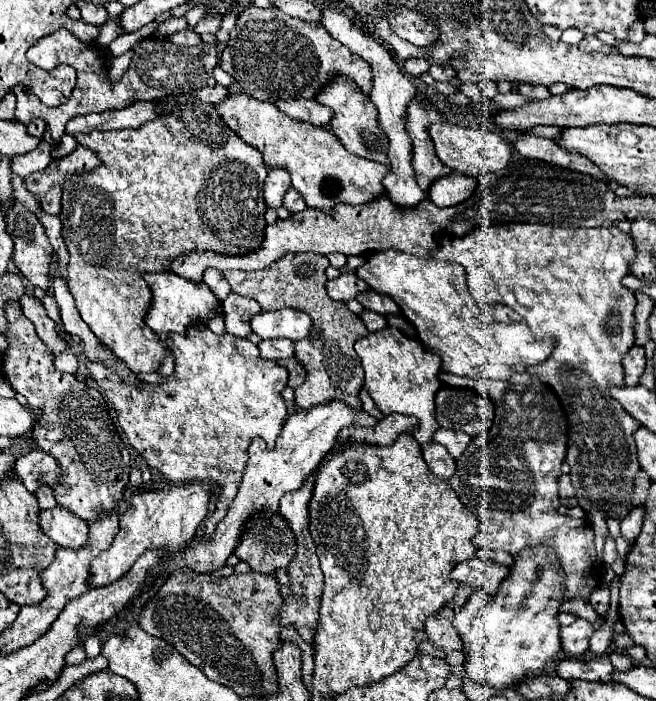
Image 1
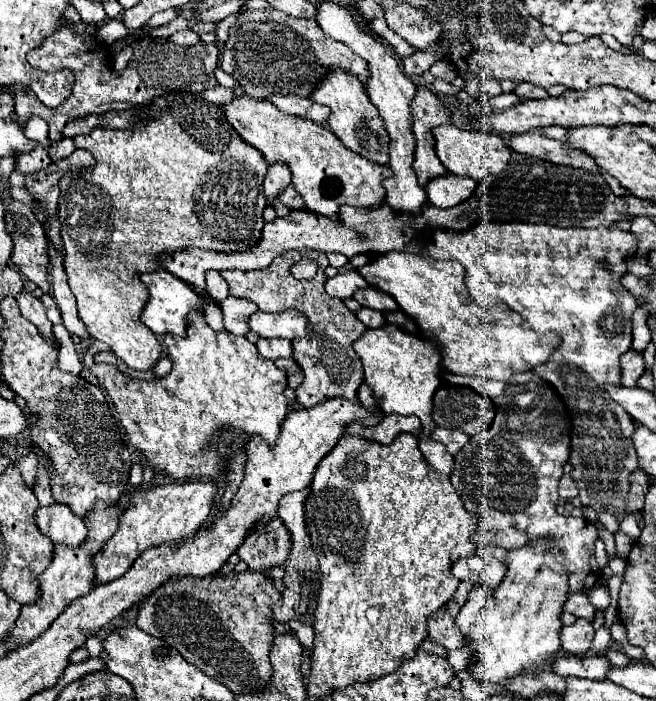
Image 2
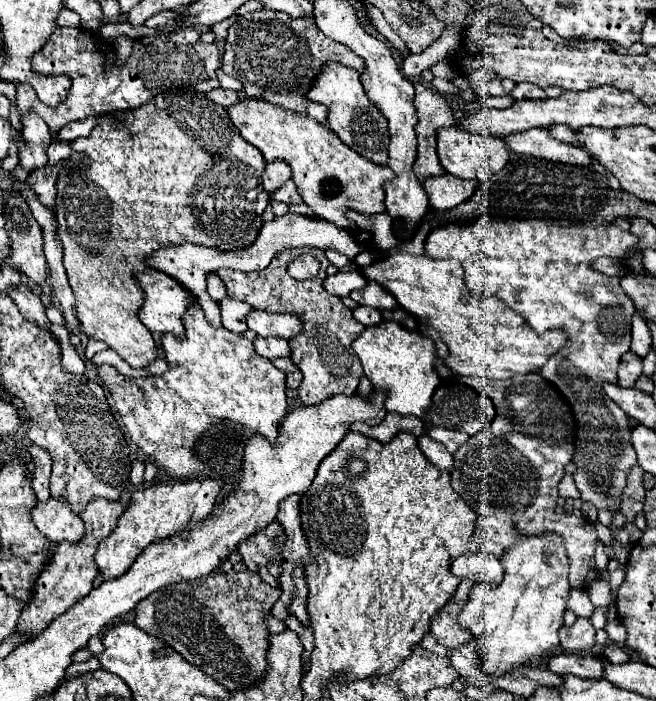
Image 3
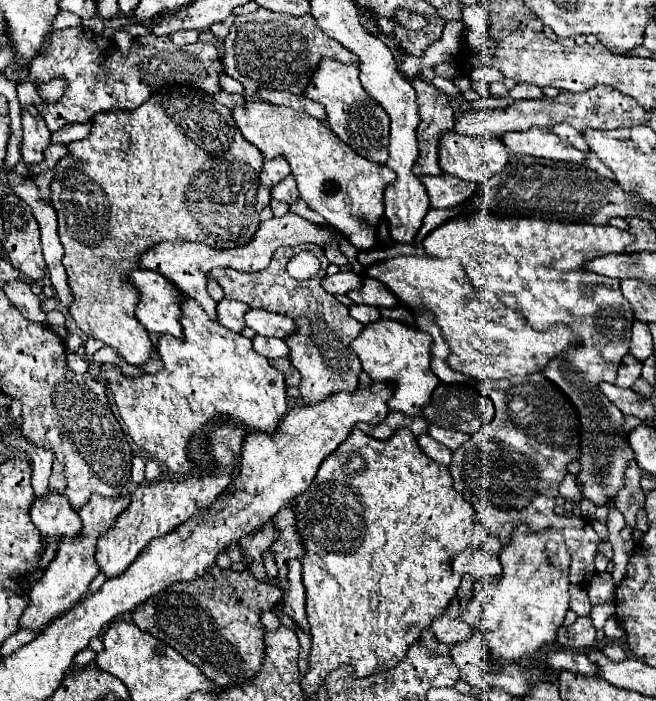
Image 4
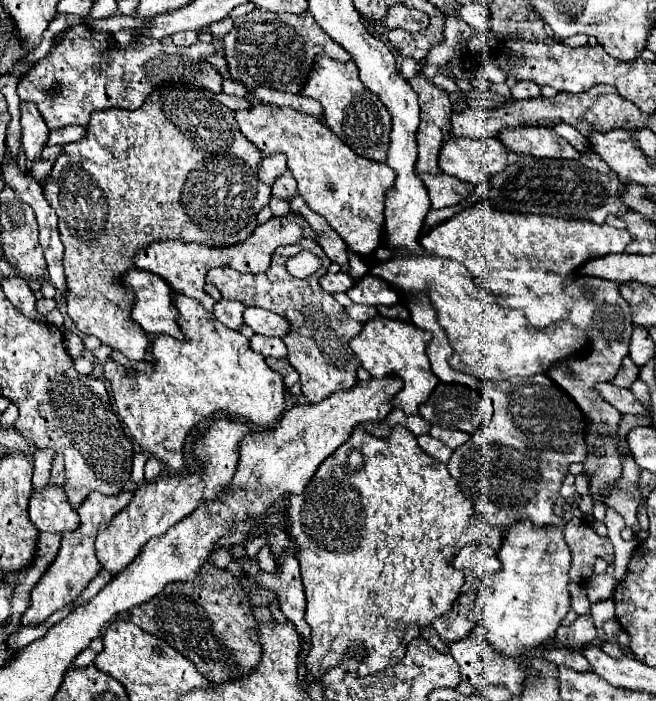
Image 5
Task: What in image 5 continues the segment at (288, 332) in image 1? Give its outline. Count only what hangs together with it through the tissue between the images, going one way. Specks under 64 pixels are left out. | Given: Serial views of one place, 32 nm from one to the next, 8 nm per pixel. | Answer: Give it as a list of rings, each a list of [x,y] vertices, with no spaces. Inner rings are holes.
[[[248,308],[244,312],[244,322],[262,336],[276,336],[276,338],[284,338],[284,334],[290,330],[290,322],[274,312],[268,310],[260,310],[260,308]]]

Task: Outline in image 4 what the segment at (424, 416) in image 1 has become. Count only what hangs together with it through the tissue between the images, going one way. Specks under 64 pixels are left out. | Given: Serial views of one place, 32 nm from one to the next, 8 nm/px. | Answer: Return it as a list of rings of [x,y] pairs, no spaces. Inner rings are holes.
[[[384,320],[368,324],[362,334],[352,340],[350,346],[360,362],[364,372],[372,378],[372,382],[382,382],[392,386],[392,396],[386,402],[390,410],[404,412],[406,416],[422,416],[422,408],[430,404],[430,396],[434,388],[440,384],[438,376],[430,368],[432,360],[432,336],[422,330],[404,326],[396,320]]]

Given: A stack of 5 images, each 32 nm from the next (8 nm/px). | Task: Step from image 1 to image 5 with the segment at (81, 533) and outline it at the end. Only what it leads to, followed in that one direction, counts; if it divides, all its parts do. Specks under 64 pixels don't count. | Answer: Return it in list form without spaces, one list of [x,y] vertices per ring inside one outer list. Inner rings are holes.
[[[50,486],[44,490],[44,494],[34,492],[28,514],[32,524],[40,532],[74,532],[80,526],[78,512],[68,504],[68,498],[64,496],[62,488]]]

